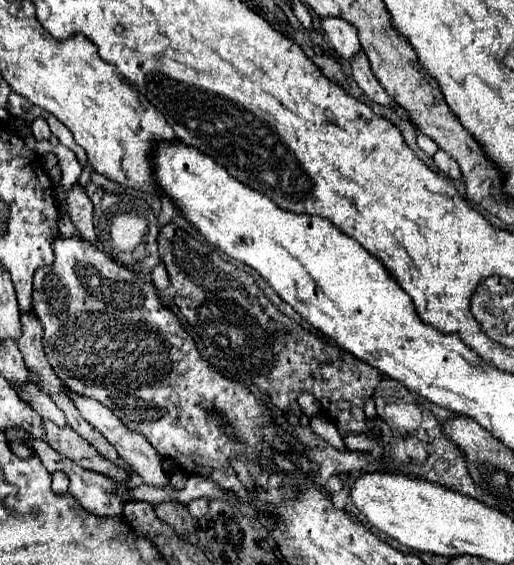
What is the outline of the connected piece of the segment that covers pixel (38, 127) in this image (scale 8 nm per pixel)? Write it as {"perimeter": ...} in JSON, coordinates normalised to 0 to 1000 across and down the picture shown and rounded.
{"perimeter":[[[68,209],[68,216],[60,219],[60,234],[64,234],[72,251],[95,244],[95,223],[91,223],[91,216],[84,209]]]}

